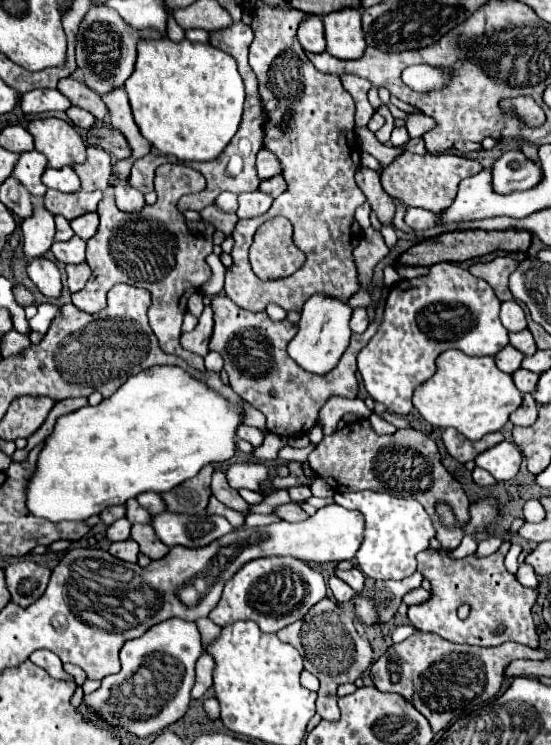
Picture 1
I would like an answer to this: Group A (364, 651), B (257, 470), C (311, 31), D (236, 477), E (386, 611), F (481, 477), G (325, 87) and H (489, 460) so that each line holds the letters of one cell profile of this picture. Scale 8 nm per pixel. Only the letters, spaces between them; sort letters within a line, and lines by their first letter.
A
B D
C
E
F
G
H

